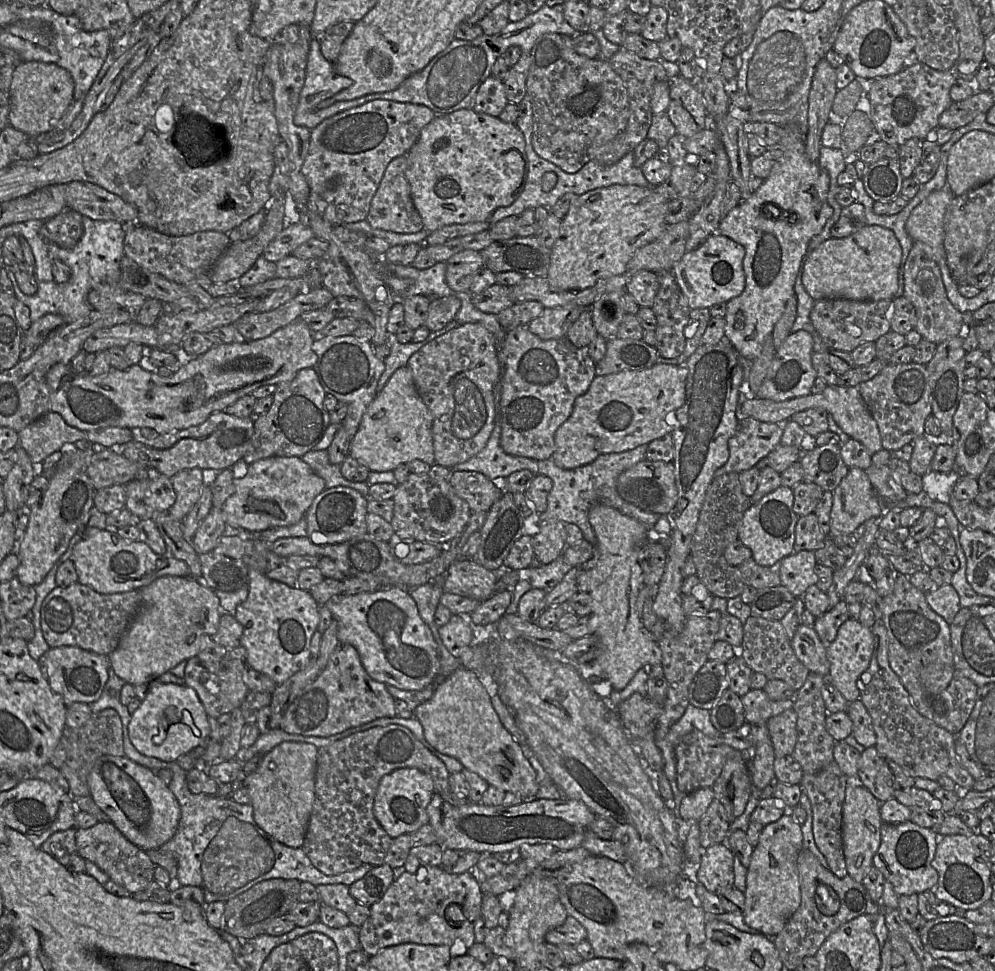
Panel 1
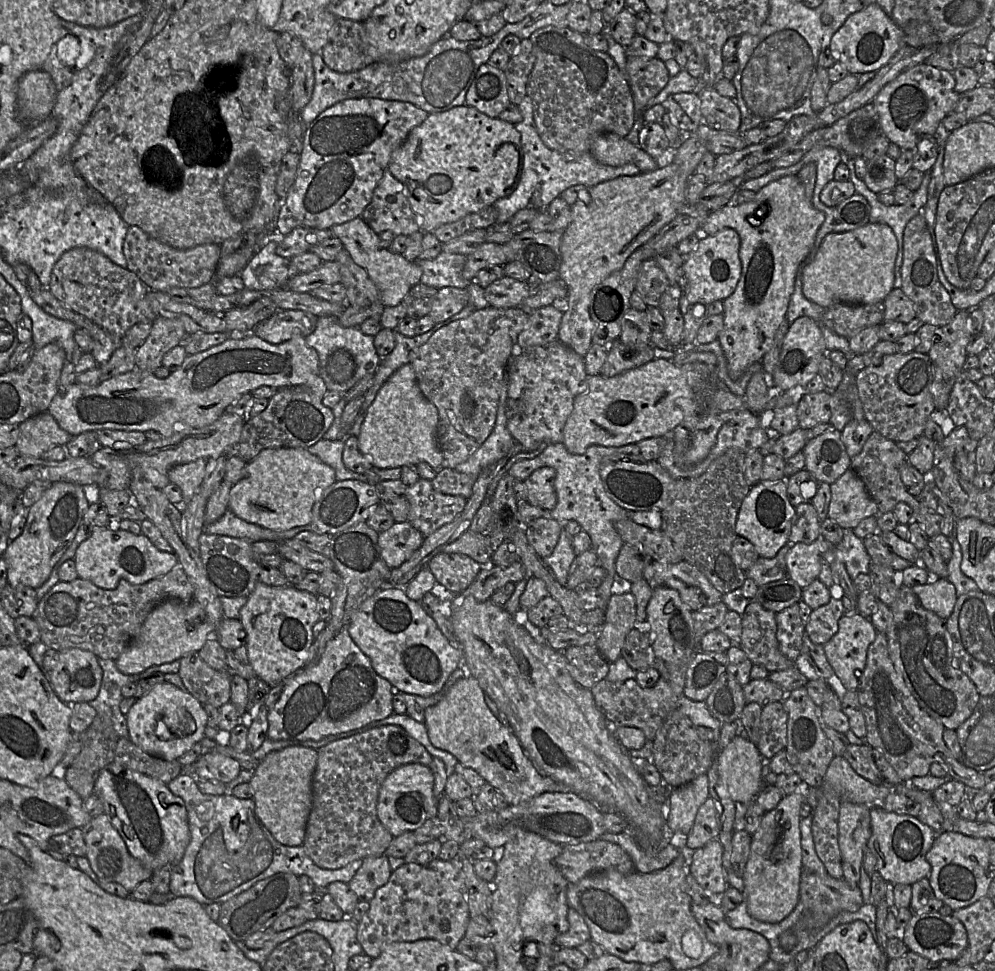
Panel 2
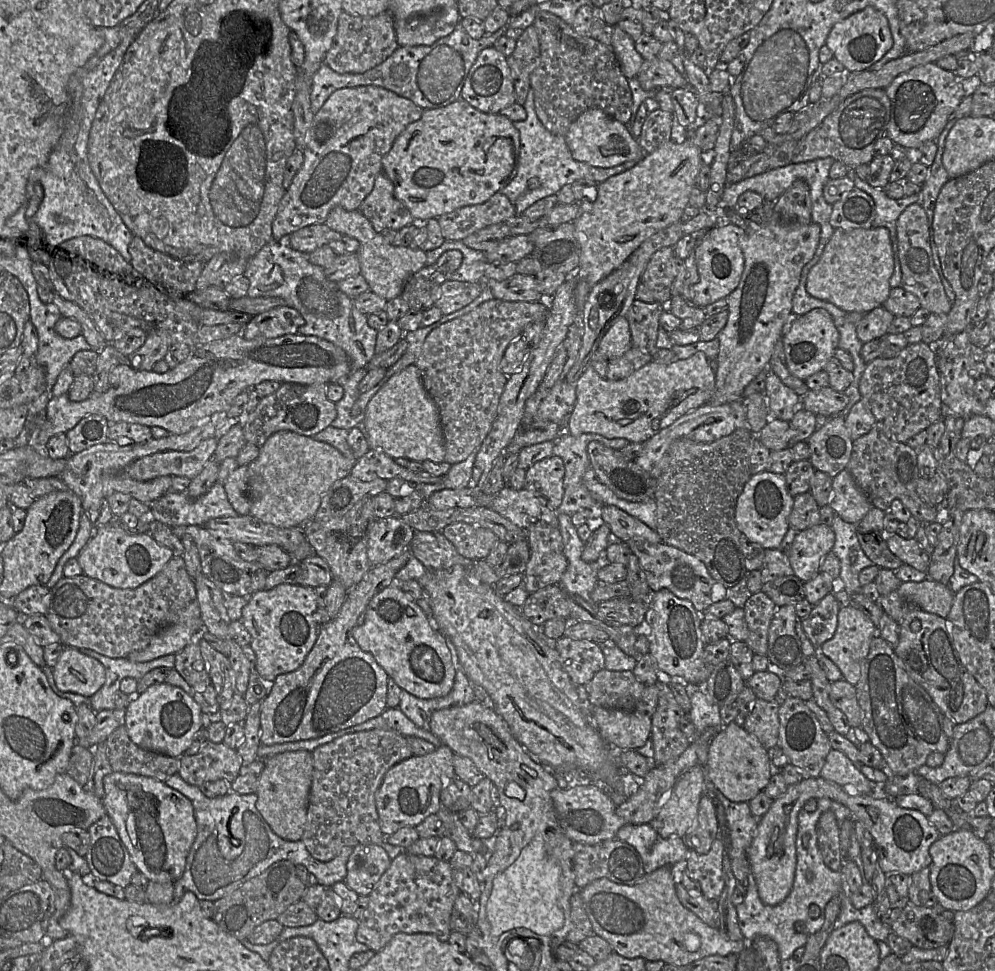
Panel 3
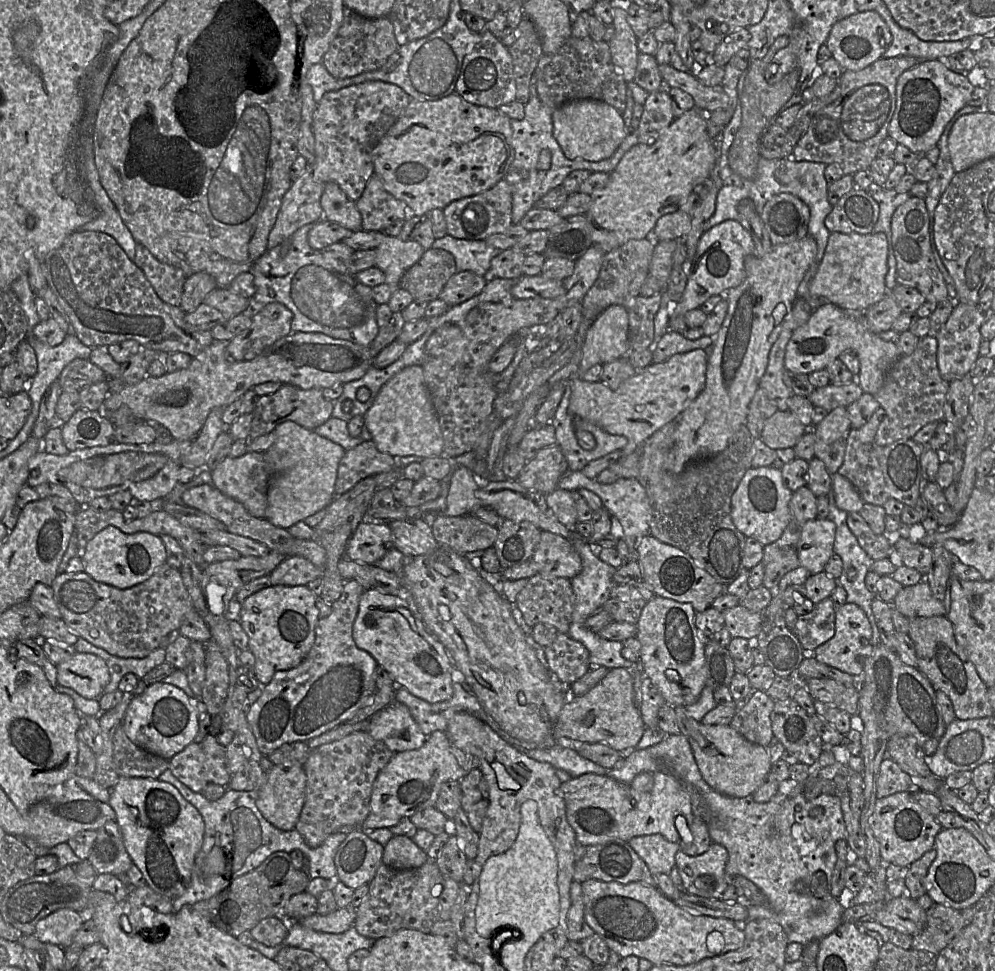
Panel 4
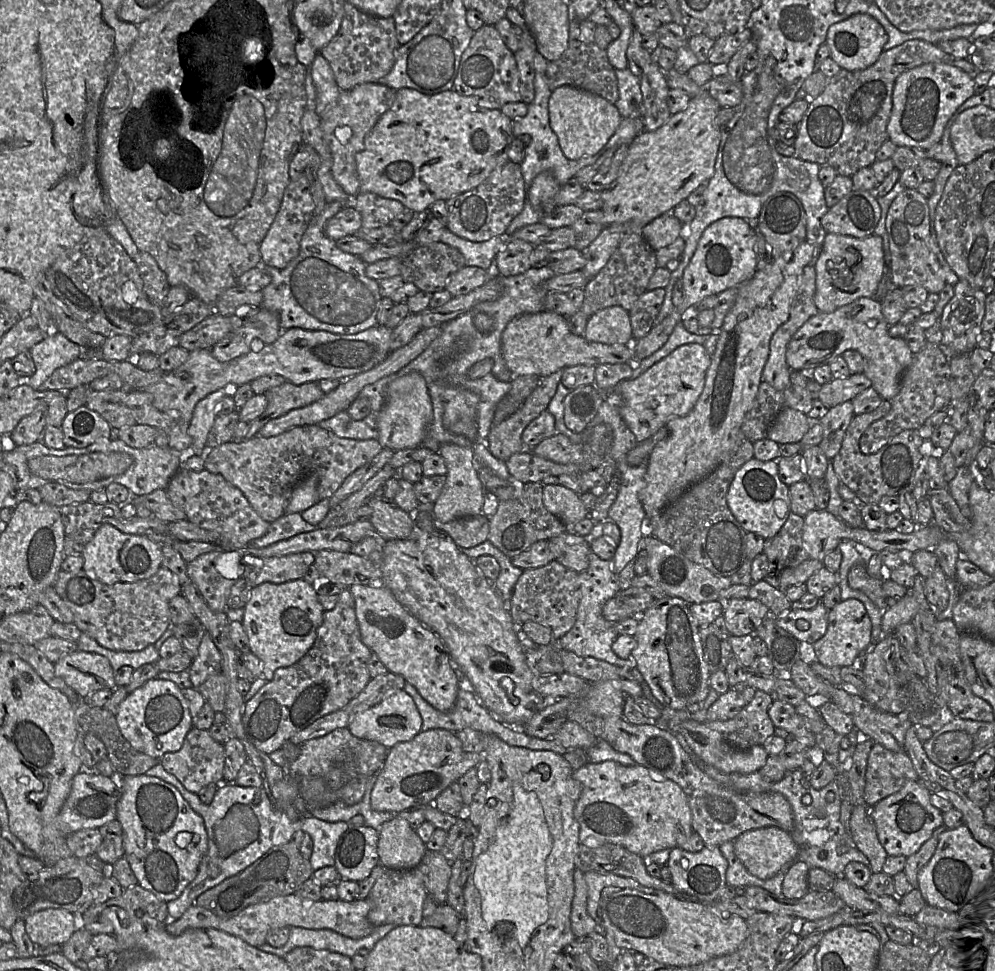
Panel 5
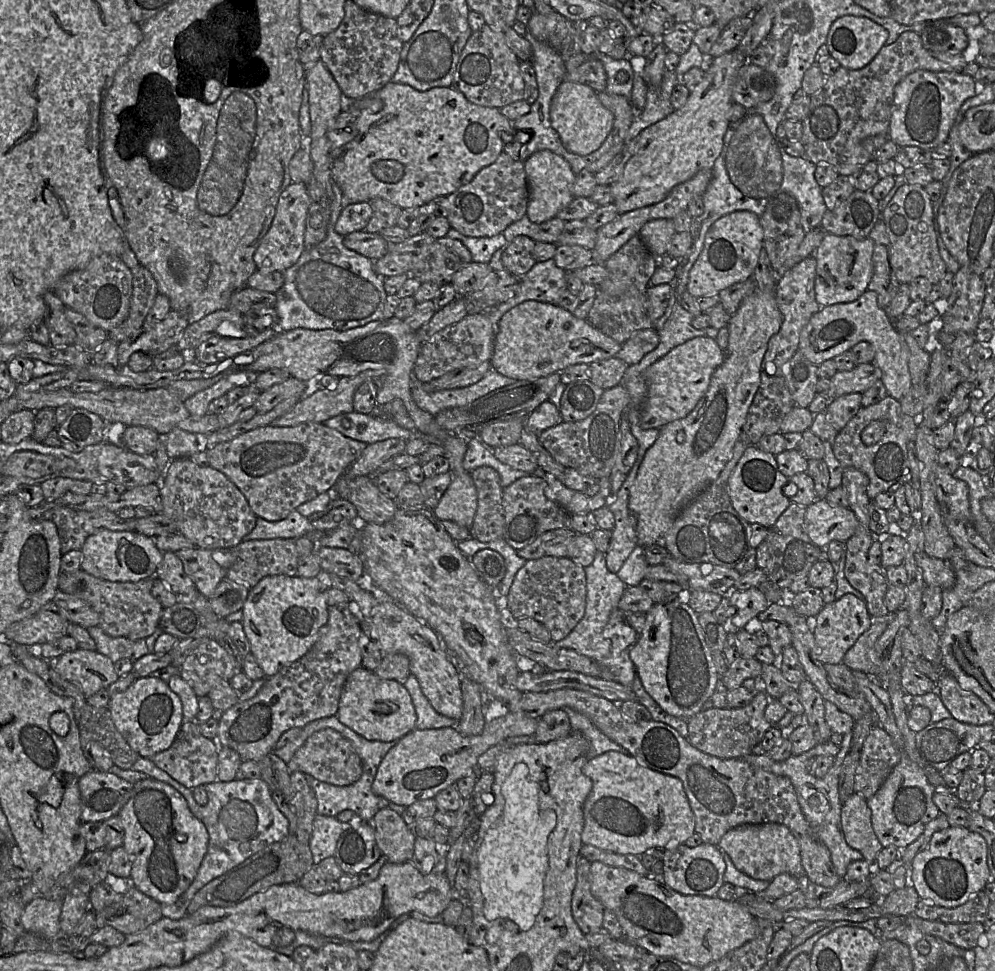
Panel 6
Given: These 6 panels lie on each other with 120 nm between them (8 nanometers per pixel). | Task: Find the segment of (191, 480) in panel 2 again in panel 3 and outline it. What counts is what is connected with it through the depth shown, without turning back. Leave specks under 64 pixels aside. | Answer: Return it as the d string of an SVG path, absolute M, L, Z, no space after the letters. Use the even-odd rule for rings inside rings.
M218 438L203 440L195 449L183 451L165 451L137 459L125 467L128 476L137 481L148 481L161 476L183 476L189 480L195 478L204 466L214 457Z

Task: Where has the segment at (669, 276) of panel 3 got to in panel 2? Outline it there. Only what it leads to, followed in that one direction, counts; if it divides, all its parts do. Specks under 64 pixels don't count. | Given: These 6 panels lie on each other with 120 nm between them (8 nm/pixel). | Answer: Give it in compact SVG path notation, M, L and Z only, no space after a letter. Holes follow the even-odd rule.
M654 258L642 263L635 290L648 307L658 307L660 298L669 285L668 278Z

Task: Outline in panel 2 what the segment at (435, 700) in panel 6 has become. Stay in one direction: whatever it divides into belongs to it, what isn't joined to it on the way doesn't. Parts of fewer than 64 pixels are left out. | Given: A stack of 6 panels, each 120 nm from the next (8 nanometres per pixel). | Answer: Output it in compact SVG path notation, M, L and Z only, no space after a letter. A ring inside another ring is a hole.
M385 588L363 601L351 617L348 633L370 659L377 674L387 679L394 689L401 692L431 696L442 689L451 673L463 663L462 649L450 644L432 617L426 613L419 602L411 600L403 588Z

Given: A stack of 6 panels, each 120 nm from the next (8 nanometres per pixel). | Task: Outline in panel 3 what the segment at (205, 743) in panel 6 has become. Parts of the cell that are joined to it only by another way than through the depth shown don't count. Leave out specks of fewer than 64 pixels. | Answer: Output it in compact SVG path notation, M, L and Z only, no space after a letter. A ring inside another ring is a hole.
M208 741L197 754L179 758L178 775L190 785L223 781L230 785L240 774L243 762L236 749Z

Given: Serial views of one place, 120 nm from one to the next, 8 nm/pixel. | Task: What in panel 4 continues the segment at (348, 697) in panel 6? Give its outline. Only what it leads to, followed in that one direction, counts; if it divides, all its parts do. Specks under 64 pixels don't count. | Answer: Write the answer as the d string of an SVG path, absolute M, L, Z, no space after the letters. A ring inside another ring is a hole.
M392 702L371 717L366 732L382 741L393 753L418 749L427 738L408 707L398 702Z

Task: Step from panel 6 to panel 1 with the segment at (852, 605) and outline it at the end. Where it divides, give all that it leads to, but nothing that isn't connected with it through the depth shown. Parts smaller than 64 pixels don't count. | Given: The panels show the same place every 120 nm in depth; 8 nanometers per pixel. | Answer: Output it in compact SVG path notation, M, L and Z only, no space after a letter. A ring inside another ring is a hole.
M852 618L840 626L836 639L827 645L827 659L830 663L828 679L849 702L860 699L861 679L869 667L873 651L872 630Z

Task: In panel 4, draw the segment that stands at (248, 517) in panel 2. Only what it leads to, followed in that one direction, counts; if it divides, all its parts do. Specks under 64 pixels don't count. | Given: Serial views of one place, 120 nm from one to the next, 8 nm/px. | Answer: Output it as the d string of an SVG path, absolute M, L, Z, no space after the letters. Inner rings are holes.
M293 421L278 425L274 434L274 443L264 452L271 472L264 518L277 527L288 529L332 502L339 462L346 450Z

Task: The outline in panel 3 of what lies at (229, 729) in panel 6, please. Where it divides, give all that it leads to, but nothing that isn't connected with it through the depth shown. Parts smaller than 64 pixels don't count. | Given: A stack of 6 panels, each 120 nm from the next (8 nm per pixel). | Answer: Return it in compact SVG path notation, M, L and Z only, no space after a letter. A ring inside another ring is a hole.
M408 549L386 564L371 567L363 579L347 591L338 615L319 627L315 644L301 666L292 672L276 677L269 693L261 702L261 744L270 746L319 738L366 722L379 716L387 708L387 681L389 676L376 662L372 654L360 649L353 638L352 631L363 622L370 600L384 588L392 585L396 574L406 565L411 556L412 554Z

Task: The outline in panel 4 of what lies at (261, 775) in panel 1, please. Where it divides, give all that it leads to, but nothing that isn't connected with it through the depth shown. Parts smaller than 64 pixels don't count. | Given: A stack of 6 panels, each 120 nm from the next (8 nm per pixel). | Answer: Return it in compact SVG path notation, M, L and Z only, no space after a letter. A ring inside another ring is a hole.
M273 765L270 770L264 772L264 783L258 793L256 806L268 822L283 831L295 829L306 796L306 774L303 766Z

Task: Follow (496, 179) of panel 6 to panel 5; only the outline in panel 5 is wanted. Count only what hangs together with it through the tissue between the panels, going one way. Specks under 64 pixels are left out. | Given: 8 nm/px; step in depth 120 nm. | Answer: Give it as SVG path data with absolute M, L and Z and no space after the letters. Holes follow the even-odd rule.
M507 160L496 167L477 187L448 200L447 229L474 242L489 240L505 234L510 222L522 211L527 199L527 188L520 164Z

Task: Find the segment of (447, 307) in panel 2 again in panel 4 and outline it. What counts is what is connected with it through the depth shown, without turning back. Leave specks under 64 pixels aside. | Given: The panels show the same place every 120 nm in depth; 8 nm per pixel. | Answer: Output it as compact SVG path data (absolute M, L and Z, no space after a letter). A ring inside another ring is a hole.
M472 271L456 272L448 279L439 298L445 301L449 307L455 306L478 295L486 283L484 276Z

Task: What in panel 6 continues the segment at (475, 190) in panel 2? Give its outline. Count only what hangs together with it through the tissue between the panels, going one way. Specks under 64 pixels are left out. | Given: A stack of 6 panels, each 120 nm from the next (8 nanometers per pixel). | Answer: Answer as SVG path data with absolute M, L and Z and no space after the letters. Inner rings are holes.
M390 81L384 87L373 93L377 94L382 100L382 109L378 112L361 112L356 119L357 135L355 138L337 150L332 149L333 179L340 187L347 204L369 201L373 198L382 198L406 209L420 207L432 202L438 196L452 194L461 186L468 184L482 168L495 162L504 150L505 142L503 140L503 133L515 134L518 131L514 128L513 121L501 113L500 108L474 104L461 91L453 87L437 87L427 91L419 91L409 85Z

